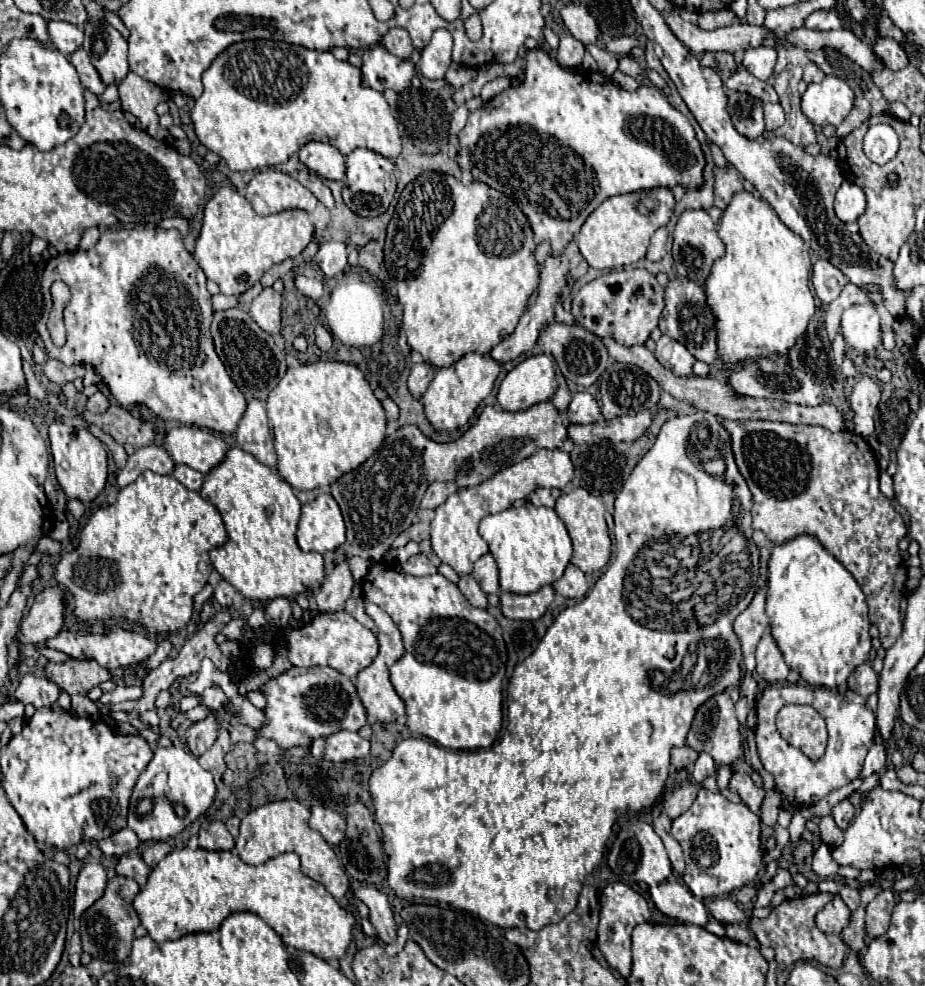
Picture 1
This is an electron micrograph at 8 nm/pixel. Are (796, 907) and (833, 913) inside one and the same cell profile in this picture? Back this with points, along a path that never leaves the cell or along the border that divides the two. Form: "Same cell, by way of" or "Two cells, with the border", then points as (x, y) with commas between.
Two cells, with the border (836, 894), (832, 902), (826, 904), (826, 907), (821, 912), (818, 912), (818, 915), (815, 917), (815, 923), (826, 934), (840, 935)

